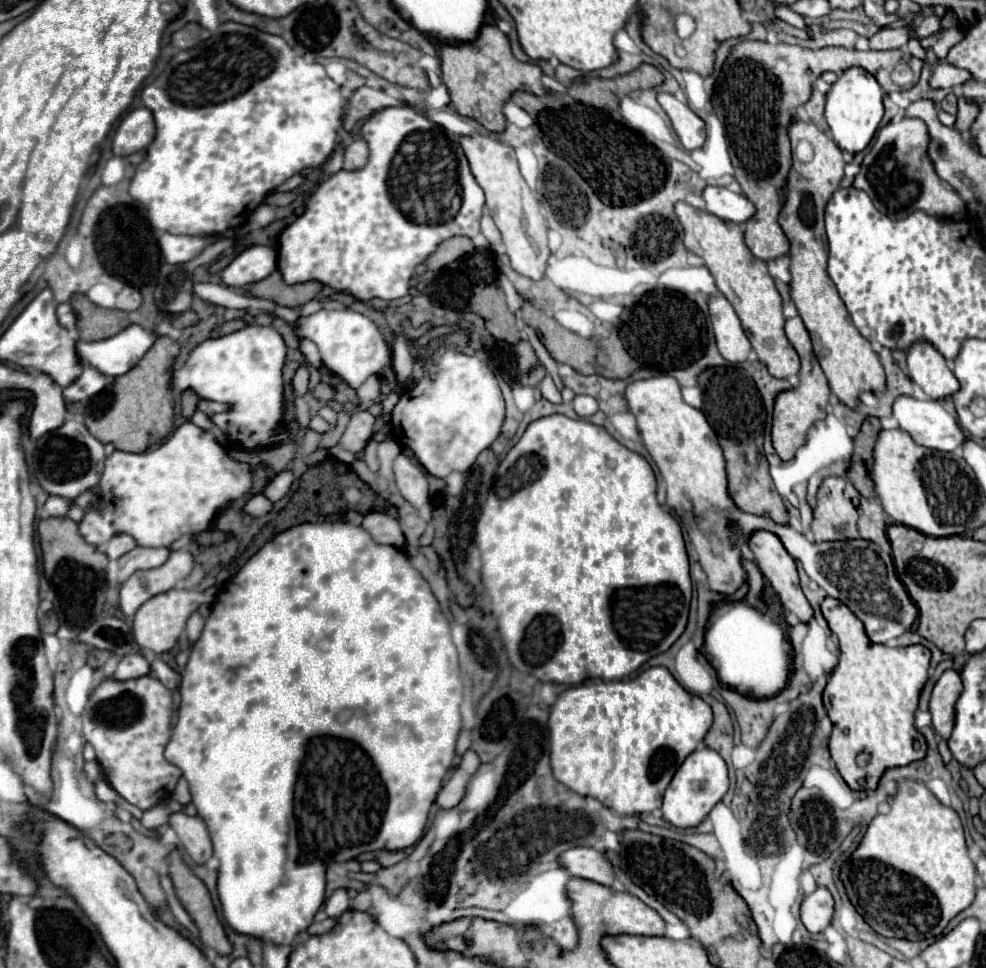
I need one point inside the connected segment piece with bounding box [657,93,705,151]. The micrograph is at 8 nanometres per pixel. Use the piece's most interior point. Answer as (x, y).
(690, 127)

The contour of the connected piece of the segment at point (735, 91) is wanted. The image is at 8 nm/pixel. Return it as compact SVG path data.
M743 41L733 47L715 81L713 107L727 131L735 177L741 183L745 197L749 197L757 207L755 217L745 223L745 243L755 257L771 261L789 253L787 237L779 227L779 211L783 209L787 171L791 169L791 143L787 127L797 117L797 107L811 99L813 83L827 71L837 73L851 67L861 67L871 73L887 93L897 91L897 87L889 81L889 71L901 59L903 53L899 49L855 51L825 47L813 51L799 45L771 45L765 41Z

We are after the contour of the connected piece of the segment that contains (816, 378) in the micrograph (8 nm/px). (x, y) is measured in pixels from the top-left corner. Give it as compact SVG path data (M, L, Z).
M799 317L787 319L785 333L787 333L787 339L791 341L791 345L795 347L795 351L801 357L799 387L777 395L775 411L773 411L771 437L773 437L773 447L779 453L779 457L783 461L789 461L789 459L795 457L795 451L805 443L807 431L811 429L811 423L817 423L819 419L827 417L827 405L829 405L831 389L829 389L827 377L823 375L823 369L819 367L819 361L815 359L815 353L813 353L813 347L811 347L811 339L809 339L809 333L807 333L807 327L803 325L803 321Z

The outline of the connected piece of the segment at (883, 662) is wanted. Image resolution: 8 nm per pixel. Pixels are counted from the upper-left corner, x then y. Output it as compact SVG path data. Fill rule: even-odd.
M825 597L821 611L837 635L841 651L839 665L823 691L825 709L833 721L829 739L831 759L853 791L875 791L887 769L905 767L927 755L927 741L915 729L915 711L921 689L929 679L931 653L923 645L887 647L871 643L855 613L833 597ZM861 751L871 755L867 767L855 765L855 755Z

